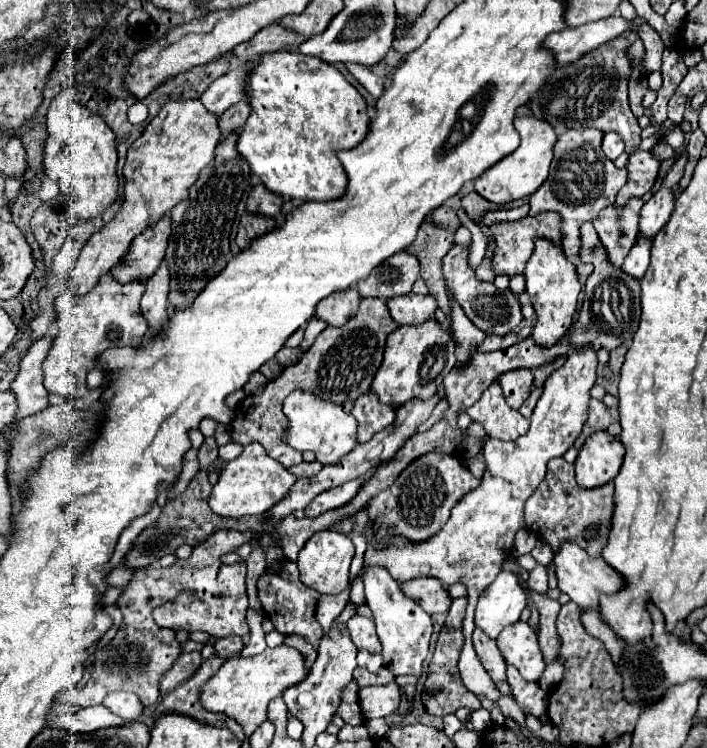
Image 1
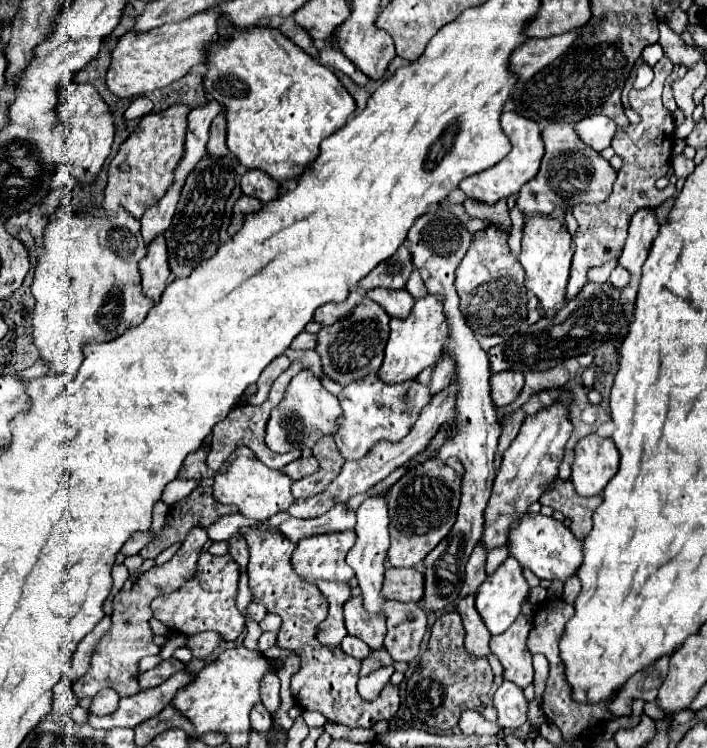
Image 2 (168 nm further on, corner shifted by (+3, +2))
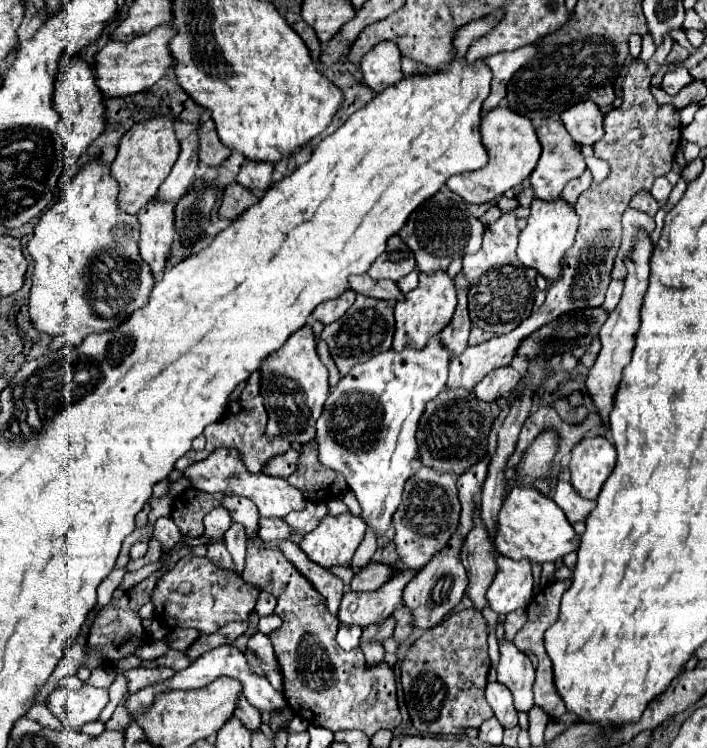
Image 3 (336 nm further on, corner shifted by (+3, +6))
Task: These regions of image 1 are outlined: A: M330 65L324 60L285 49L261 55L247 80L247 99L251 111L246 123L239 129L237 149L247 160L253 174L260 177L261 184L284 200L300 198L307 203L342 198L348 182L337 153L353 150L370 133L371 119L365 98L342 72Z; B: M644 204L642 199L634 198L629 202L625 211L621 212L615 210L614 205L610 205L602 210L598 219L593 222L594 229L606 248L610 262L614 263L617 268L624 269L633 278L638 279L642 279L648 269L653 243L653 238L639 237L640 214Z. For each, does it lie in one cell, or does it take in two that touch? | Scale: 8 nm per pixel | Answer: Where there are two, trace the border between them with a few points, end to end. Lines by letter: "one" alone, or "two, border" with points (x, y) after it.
A: one
B: two, border (639, 237), (623, 258), (621, 267)

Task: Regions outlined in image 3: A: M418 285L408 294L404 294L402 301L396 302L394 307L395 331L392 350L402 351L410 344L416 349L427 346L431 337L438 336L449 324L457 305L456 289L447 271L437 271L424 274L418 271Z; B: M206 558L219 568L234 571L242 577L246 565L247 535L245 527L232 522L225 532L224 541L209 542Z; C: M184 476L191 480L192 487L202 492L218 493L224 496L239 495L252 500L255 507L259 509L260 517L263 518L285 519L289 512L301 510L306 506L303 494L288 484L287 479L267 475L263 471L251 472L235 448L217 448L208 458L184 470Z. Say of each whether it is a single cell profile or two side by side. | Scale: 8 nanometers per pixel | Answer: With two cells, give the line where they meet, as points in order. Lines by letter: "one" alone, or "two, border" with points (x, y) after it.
A: one
B: two, border (224, 541), (224, 546), (230, 555), (234, 570)
C: one

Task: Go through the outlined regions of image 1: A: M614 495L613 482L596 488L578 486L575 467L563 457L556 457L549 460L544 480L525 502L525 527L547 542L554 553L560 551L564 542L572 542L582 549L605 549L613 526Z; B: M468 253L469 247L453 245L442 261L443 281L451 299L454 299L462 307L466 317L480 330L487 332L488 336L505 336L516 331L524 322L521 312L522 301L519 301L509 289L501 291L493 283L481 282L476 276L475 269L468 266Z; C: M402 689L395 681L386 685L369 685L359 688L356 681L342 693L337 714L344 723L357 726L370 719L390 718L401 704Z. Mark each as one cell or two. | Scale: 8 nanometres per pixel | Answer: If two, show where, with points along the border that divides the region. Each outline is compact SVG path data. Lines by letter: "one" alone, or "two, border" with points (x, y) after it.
A: one
B: one
C: two, border (360, 689), (357, 701), (364, 720)

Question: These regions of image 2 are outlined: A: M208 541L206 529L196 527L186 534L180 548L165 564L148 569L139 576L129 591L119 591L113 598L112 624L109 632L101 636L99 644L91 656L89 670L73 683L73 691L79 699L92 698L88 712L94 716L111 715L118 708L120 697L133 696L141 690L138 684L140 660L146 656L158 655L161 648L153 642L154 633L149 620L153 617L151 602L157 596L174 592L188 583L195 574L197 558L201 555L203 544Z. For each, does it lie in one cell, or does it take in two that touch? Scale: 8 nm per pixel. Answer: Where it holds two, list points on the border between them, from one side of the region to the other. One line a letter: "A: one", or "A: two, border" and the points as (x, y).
A: two, border (91, 697), (104, 687), (111, 687), (119, 697)

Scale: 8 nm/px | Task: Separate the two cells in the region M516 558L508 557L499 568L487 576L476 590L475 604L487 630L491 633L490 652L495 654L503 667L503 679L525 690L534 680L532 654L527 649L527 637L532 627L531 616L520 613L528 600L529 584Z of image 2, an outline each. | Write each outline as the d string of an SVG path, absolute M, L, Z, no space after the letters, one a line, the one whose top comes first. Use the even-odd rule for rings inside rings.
M508 557L476 590L476 608L491 635L503 634L515 622L521 612L521 606L528 600L530 587L527 583L519 561Z
M519 613L515 622L499 635L491 635L490 652L503 667L503 679L525 690L534 680L532 654L527 649L527 637L532 627L531 616Z

